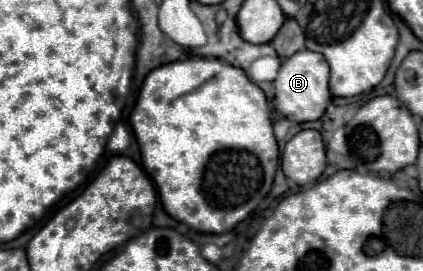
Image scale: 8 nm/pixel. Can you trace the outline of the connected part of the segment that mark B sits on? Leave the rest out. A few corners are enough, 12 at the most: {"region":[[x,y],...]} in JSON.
{"region":[[308,49],[282,63],[276,111],[320,119],[332,95],[330,67]]}

